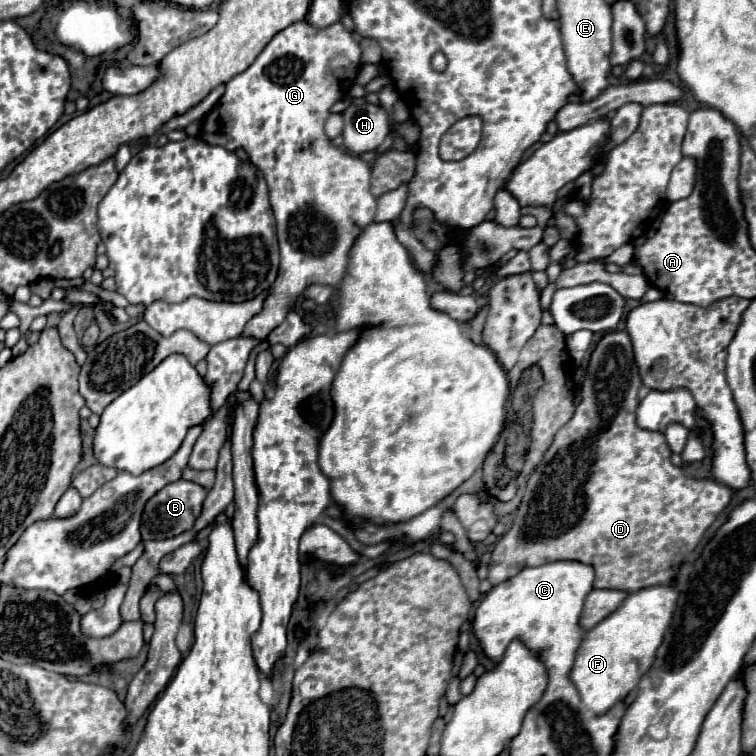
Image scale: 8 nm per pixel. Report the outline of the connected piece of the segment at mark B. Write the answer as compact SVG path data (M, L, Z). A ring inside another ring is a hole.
M180 479L174 481L170 485L166 485L162 491L158 491L146 505L144 513L142 513L142 539L168 539L168 537L176 537L184 531L190 531L196 523L196 519L202 513L202 503L206 499L208 491L192 481Z

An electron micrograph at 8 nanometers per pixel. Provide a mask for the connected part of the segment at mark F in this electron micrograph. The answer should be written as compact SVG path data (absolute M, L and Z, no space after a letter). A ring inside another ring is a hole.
M668 585L646 587L632 593L614 613L610 613L594 629L586 631L584 641L576 653L570 679L590 711L598 715L606 713L638 685L640 677L650 669L664 631L670 625L676 599L678 591Z

